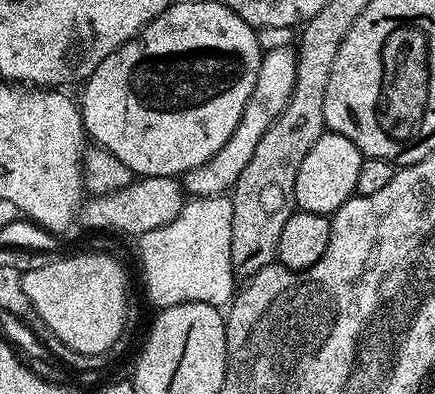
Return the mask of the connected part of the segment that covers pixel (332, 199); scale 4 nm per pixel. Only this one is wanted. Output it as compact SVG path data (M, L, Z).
M324 133L305 153L305 161L301 161L301 169L297 173L295 186L295 201L300 211L312 211L318 215L330 216L338 211L342 203L355 194L357 173L361 173L364 155L359 152L357 145L349 141L349 137Z

